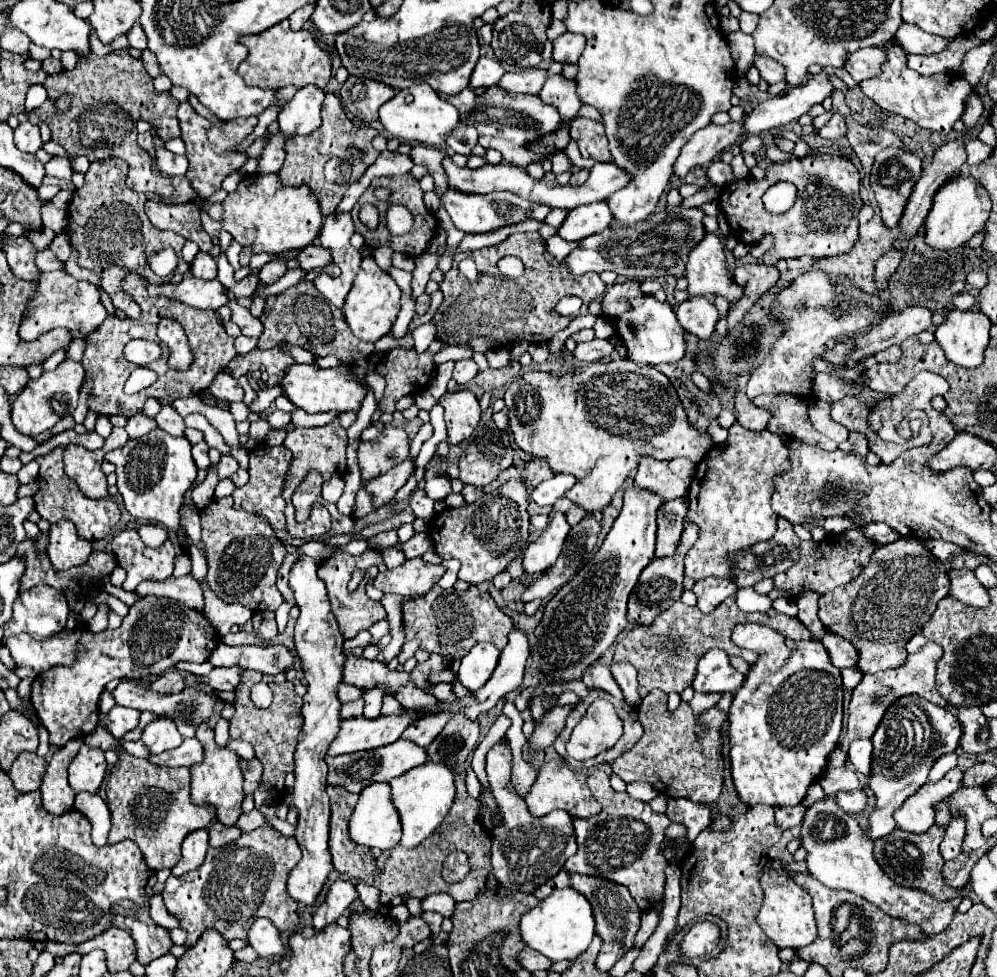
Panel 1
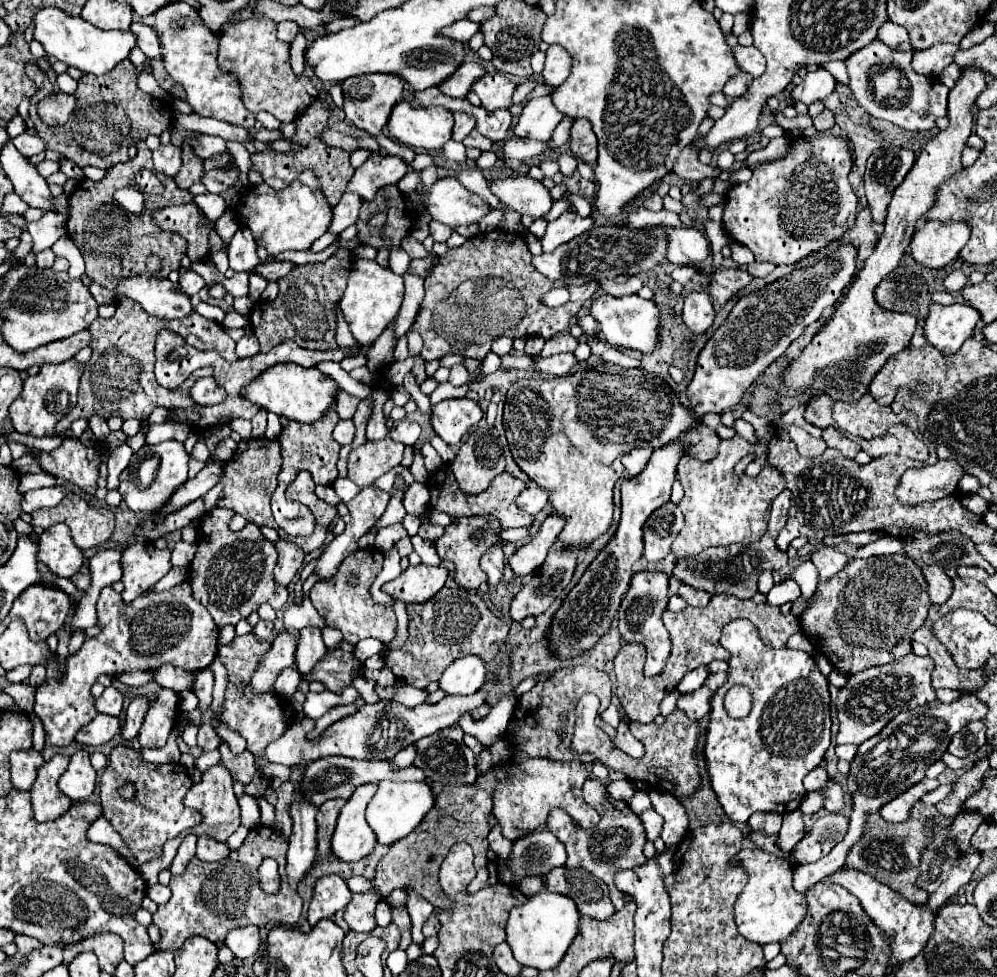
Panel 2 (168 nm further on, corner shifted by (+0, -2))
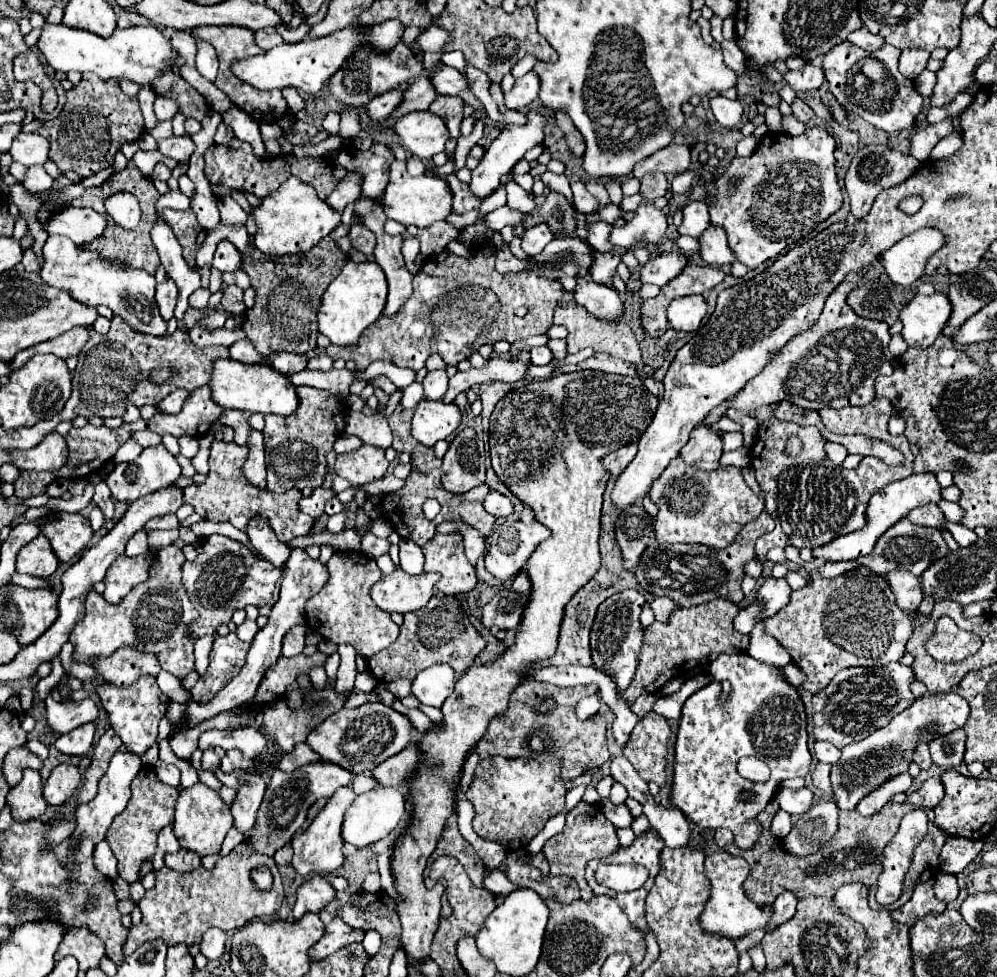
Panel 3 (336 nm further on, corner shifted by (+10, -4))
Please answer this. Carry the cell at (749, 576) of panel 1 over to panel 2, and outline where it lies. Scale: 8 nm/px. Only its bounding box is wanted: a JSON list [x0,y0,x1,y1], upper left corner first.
[671,491,791,599]

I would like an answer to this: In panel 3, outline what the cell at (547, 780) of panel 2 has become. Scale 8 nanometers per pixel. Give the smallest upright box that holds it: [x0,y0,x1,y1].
[467,757,565,851]

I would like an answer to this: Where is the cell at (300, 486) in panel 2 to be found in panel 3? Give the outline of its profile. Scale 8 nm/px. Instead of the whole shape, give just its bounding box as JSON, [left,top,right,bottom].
[185,441,315,543]

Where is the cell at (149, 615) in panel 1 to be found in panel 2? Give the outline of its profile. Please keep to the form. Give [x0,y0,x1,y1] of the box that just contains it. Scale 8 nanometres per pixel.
[35,581,217,747]

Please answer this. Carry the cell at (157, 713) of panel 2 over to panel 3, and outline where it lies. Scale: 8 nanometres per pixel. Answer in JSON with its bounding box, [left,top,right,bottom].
[97,677,169,755]

